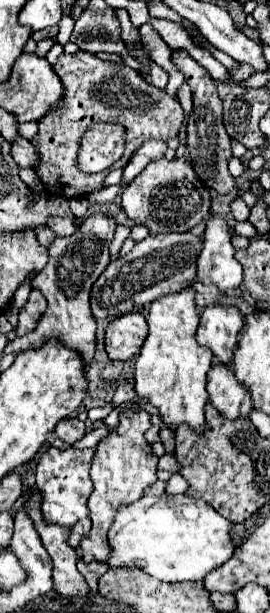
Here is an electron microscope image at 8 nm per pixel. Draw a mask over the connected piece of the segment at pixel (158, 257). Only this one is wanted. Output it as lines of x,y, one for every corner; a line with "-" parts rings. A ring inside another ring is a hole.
189,232
147,236
129,254
113,260
101,274
103,280
97,278
97,282
93,284
93,290
91,290
93,318
113,320
113,318
123,316
125,312
131,312
133,308
151,304
153,300
165,294
173,294
181,290
195,278
195,262
201,252
201,246
203,246
201,238

